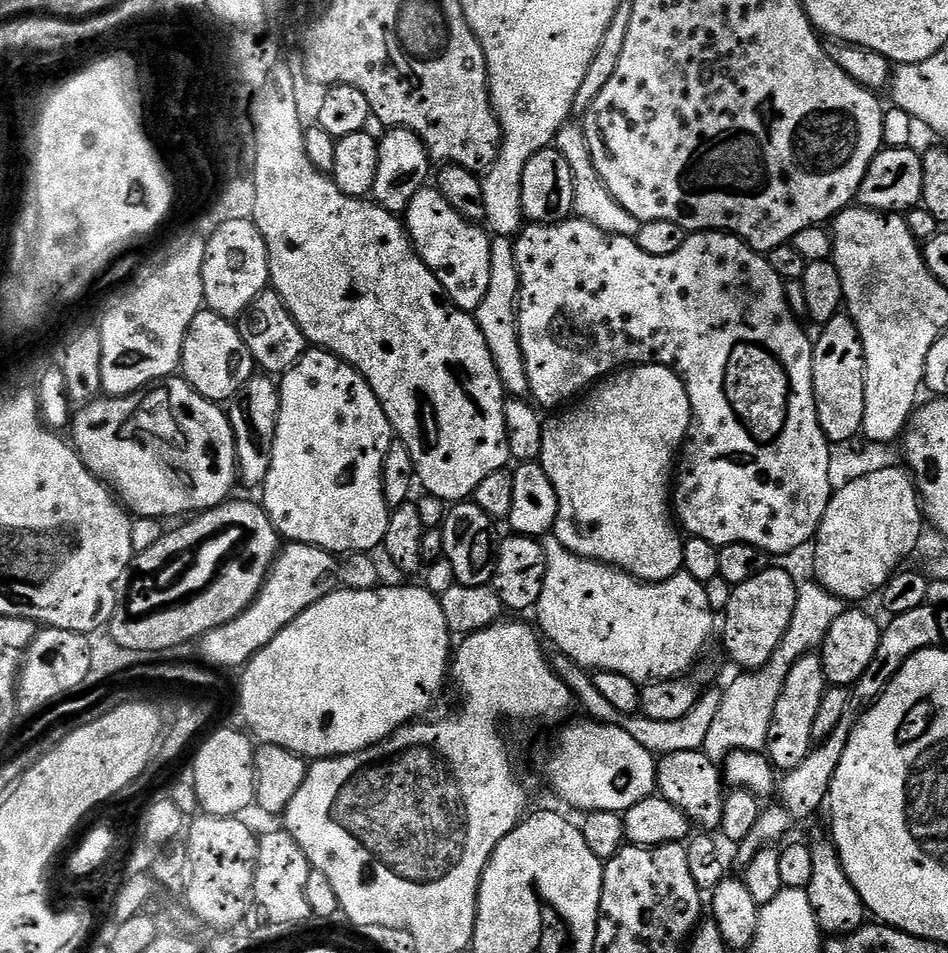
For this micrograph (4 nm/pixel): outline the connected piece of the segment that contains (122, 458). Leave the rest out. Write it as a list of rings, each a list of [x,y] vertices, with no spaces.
[[[169,378],[155,386],[134,396],[108,396],[107,398],[97,398],[83,405],[71,417],[70,423],[71,443],[76,452],[80,455],[80,460],[90,469],[103,484],[107,484],[109,489],[118,497],[121,504],[129,513],[137,517],[150,516],[153,518],[165,518],[164,516],[184,516],[189,514],[199,514],[207,512],[210,508],[216,508],[225,503],[233,495],[232,487],[237,487],[238,473],[236,470],[236,443],[234,442],[234,430],[228,421],[227,411],[217,401],[202,398],[198,390],[194,390],[183,378]]]

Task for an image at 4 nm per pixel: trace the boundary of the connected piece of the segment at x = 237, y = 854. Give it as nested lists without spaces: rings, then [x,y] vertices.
[[[207,814],[197,817],[186,828],[188,881],[182,896],[188,899],[187,911],[193,912],[203,927],[205,924],[208,928],[228,932],[239,924],[241,927],[248,919],[260,841],[257,833],[252,833],[251,826],[243,824],[243,819]]]

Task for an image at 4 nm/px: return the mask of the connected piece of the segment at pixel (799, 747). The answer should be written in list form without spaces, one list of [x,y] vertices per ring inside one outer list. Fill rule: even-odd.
[[[809,654],[798,658],[786,677],[782,694],[775,703],[774,716],[770,720],[766,755],[777,773],[785,774],[793,771],[811,754],[814,741],[814,718],[818,718],[818,706],[822,706],[824,693],[830,685],[824,673],[824,663],[819,655]]]

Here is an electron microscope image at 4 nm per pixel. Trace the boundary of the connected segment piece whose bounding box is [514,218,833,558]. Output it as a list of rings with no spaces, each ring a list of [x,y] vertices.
[[[569,218],[561,224],[529,223],[520,229],[514,243],[520,275],[520,302],[516,325],[520,331],[520,345],[526,362],[526,378],[531,399],[541,409],[556,408],[559,404],[567,405],[575,401],[585,390],[611,377],[625,366],[661,364],[672,369],[686,386],[692,411],[688,438],[679,453],[678,467],[674,472],[674,516],[679,527],[688,536],[706,538],[706,542],[711,544],[749,544],[772,558],[782,557],[803,543],[813,542],[833,494],[829,479],[832,449],[816,413],[816,399],[812,389],[813,337],[804,333],[801,321],[792,313],[784,289],[785,281],[780,280],[778,274],[774,274],[767,255],[757,252],[731,232],[710,231],[693,232],[686,242],[682,242],[682,247],[675,254],[666,258],[654,258],[654,254],[646,254],[646,250],[642,250],[642,246],[638,246],[633,237],[615,236],[606,230],[598,230],[598,226],[579,218]]]

